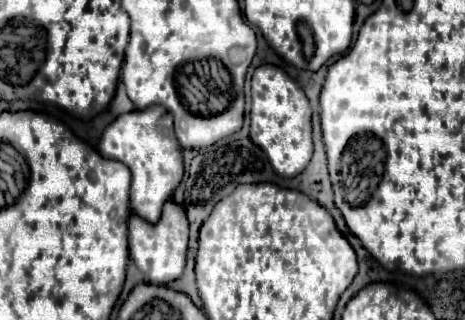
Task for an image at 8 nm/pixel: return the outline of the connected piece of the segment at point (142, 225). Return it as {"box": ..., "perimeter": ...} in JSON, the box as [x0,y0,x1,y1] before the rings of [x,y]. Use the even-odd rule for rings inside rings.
{"box":[128,202,188,284],"perimeter":[[[166,202],[158,224],[148,224],[140,216],[132,214],[128,220],[128,248],[132,262],[150,284],[168,284],[172,280],[178,280],[184,272],[188,250],[188,218],[184,214],[184,208],[176,202]]]}

